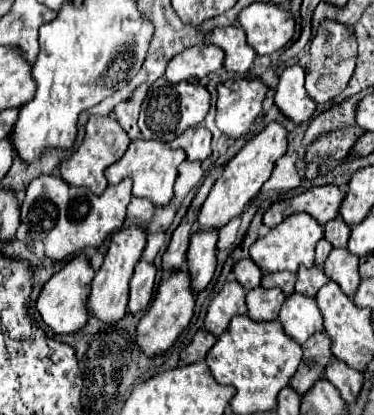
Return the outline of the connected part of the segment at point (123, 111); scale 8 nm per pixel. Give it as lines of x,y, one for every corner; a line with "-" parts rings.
140,84
132,96
124,102
120,102
116,108
114,108
114,116
116,120
122,124
122,128
128,132
128,136
134,140
138,138
138,112
140,112
140,104
142,100
146,98
146,90
148,90
148,84

